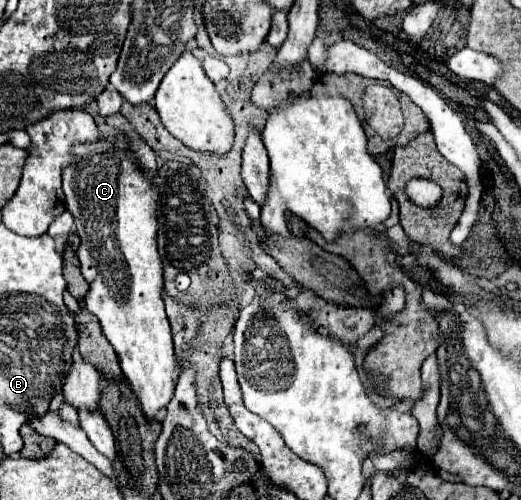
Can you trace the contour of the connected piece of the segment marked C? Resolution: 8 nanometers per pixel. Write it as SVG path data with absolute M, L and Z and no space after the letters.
M121 134L115 142L109 138L99 138L97 142L77 142L71 148L73 160L63 168L63 192L65 208L75 218L75 228L81 238L77 248L77 258L81 262L81 272L89 284L89 292L83 302L89 312L93 312L107 340L113 344L125 378L131 382L139 404L147 418L155 418L161 408L165 408L175 392L175 354L169 320L165 316L163 304L163 262L157 252L157 196L159 188L155 182L145 178L143 168L137 164L129 152L127 136Z

